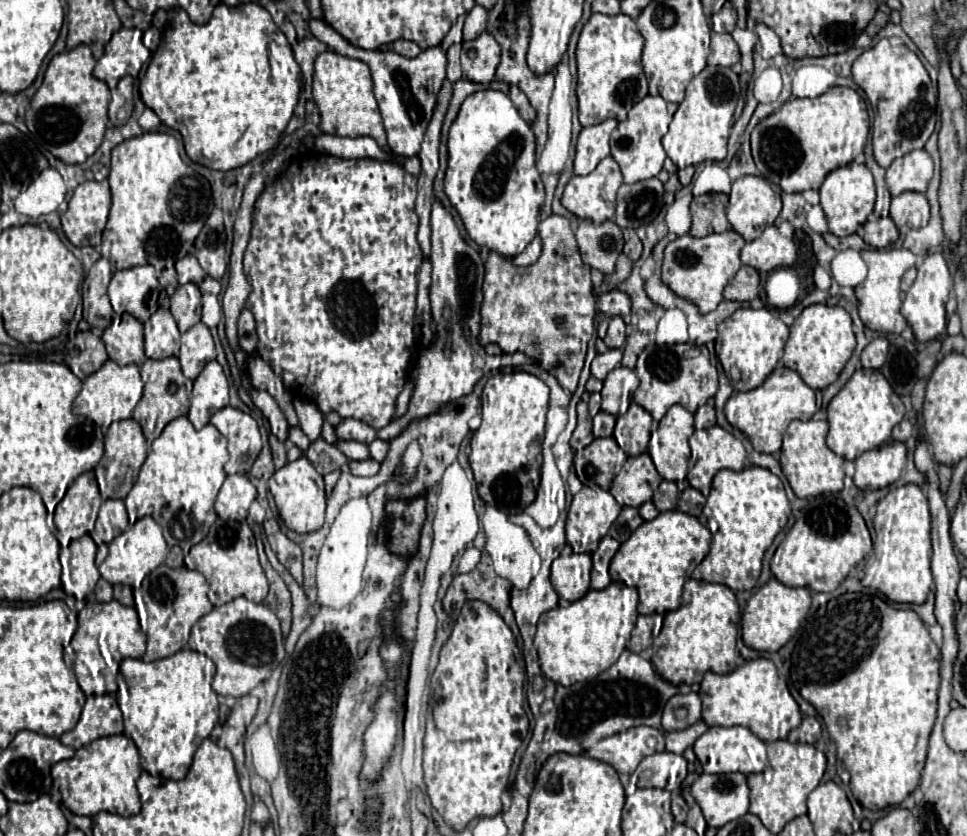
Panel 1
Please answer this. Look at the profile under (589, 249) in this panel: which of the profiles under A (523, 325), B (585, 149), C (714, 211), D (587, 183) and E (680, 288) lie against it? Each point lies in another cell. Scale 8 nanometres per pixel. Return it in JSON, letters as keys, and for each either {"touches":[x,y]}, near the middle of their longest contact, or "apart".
{"A":{"touches":[578,251]},"B":"apart","C":"apart","D":{"touches":[595,222]},"E":"apart"}

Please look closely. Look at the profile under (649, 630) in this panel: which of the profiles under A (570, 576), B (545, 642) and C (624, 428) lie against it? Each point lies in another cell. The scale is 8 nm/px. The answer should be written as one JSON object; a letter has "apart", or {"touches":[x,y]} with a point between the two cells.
{"A":"apart","B":{"touches":[632,631]},"C":"apart"}

